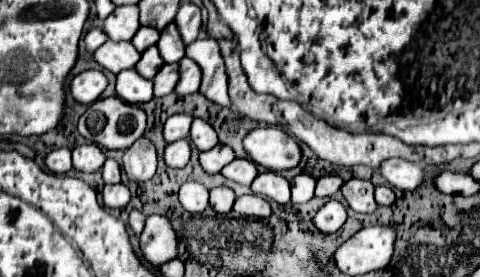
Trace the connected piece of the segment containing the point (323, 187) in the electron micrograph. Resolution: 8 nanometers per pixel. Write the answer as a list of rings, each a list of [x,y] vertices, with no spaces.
[[[323,176],[317,180],[317,188],[315,188],[315,198],[329,198],[333,196],[339,186],[343,184],[343,178],[339,176]]]

